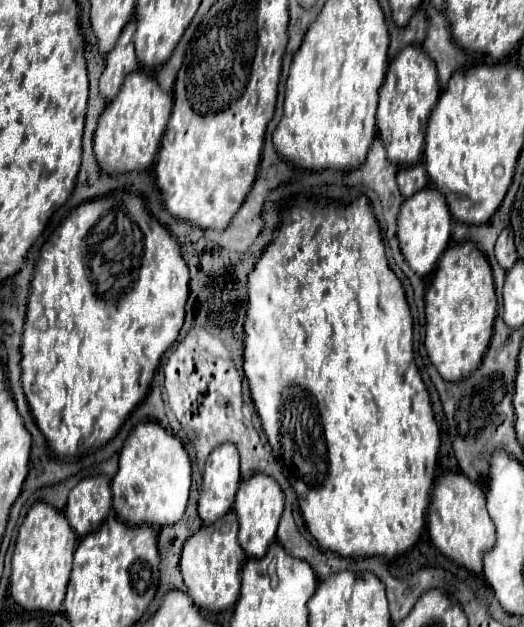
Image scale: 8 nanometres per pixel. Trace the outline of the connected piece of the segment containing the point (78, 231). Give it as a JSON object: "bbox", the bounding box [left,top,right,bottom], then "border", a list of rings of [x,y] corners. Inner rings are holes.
{"bbox":[22,189,188,457],"border":[[[122,189],[104,197],[96,197],[92,201],[84,201],[70,211],[70,215],[54,229],[48,241],[40,249],[40,257],[36,261],[34,277],[30,283],[30,299],[26,311],[26,325],[24,325],[24,339],[22,339],[22,387],[32,409],[34,421],[38,429],[44,433],[50,449],[58,457],[78,457],[88,449],[98,449],[106,445],[120,429],[128,413],[146,397],[154,371],[160,365],[160,357],[164,351],[176,341],[178,331],[184,323],[184,305],[188,299],[188,265],[180,255],[178,241],[170,235],[170,231],[154,219],[146,211],[146,203],[140,195],[130,189]]]}

